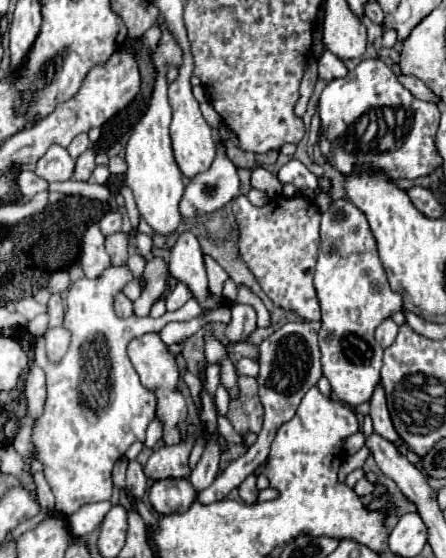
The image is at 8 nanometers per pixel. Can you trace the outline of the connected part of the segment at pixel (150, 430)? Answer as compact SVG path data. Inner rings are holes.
M151 421L147 427L147 437L145 437L145 447L155 447L155 443L161 439L163 433L163 425L159 425L159 421Z

